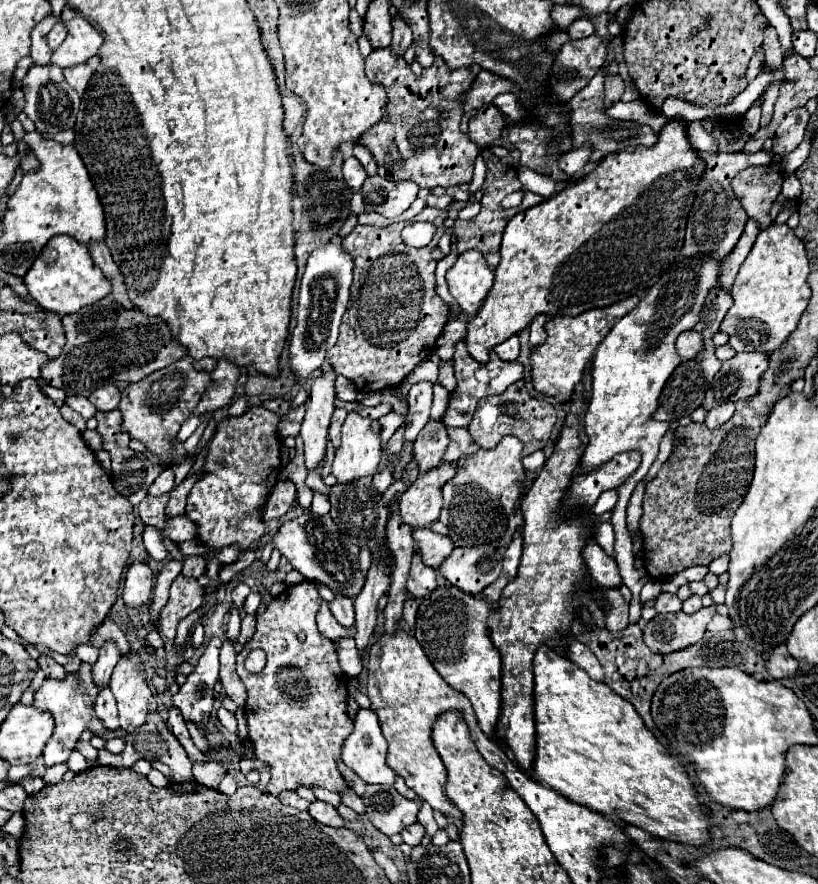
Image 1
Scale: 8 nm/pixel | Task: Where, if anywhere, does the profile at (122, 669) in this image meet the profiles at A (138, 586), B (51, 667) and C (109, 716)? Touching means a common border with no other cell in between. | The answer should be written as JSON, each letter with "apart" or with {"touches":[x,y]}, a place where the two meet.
{"A":"apart","B":"apart","C":{"touches":[116,704]}}

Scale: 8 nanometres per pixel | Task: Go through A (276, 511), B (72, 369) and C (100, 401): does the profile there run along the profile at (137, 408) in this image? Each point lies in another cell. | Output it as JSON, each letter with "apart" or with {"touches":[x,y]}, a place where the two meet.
{"A":"apart","B":{"touches":[158,370]},"C":{"touches":[120,400]}}

